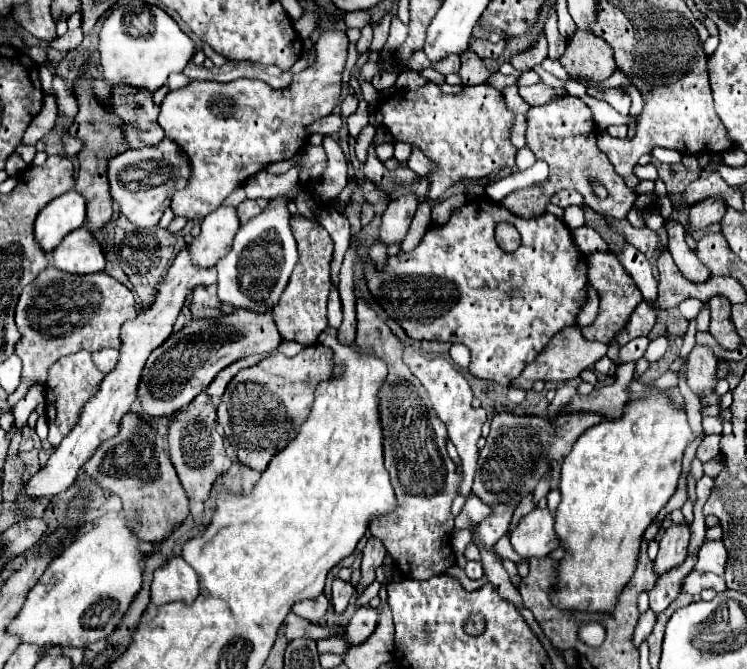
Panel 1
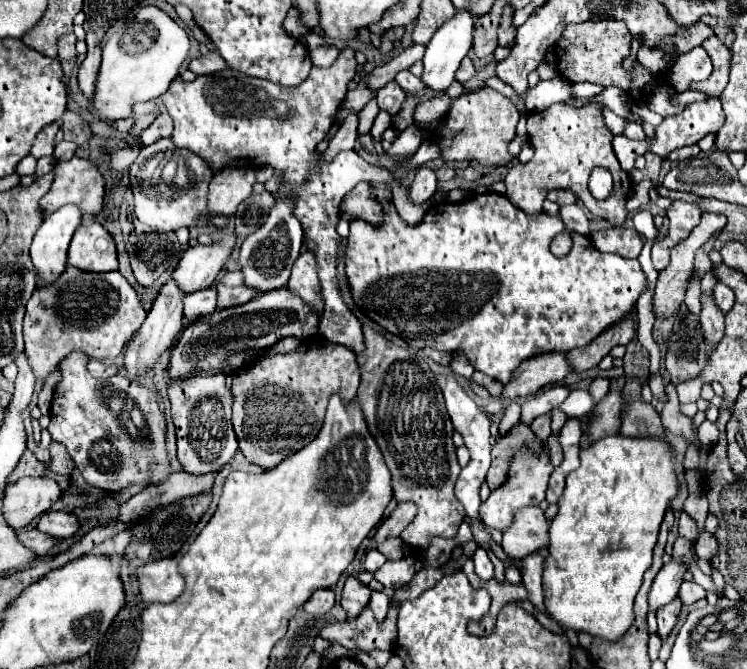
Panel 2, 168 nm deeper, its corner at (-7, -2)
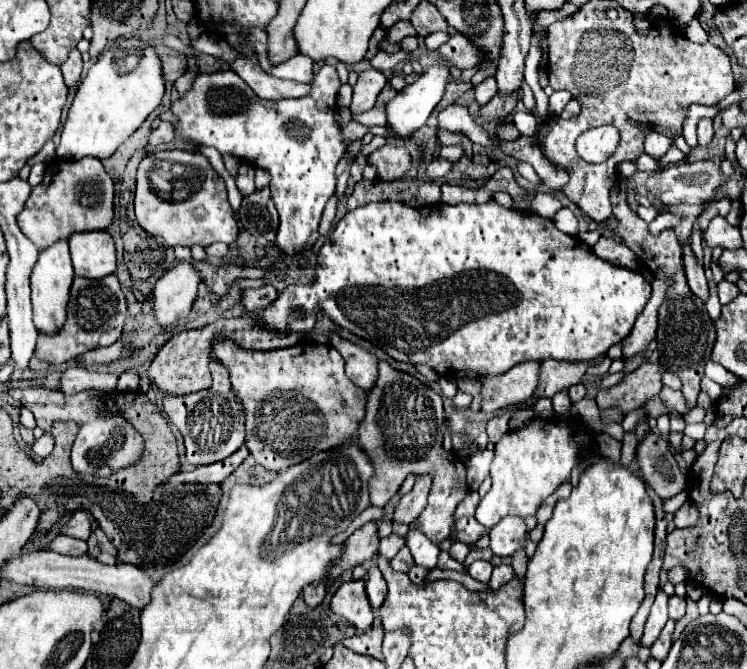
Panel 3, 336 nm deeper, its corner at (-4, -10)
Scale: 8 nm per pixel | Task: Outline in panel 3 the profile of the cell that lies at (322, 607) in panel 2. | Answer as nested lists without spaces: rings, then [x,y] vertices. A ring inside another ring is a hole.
[[[309,584],[303,588],[303,598],[309,608],[315,608],[325,598],[325,586],[323,584]]]

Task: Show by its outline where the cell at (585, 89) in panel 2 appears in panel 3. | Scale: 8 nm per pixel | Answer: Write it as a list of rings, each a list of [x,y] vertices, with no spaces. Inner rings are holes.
[[[565,90],[553,92],[553,94],[549,96],[549,116],[559,116],[561,110],[563,110],[563,106],[565,106],[569,100],[571,100],[571,94],[569,94],[569,92],[565,92]]]

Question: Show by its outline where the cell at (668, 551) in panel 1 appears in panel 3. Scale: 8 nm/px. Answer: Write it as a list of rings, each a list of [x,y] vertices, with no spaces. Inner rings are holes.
[[[659,590],[657,592],[657,598],[655,598],[655,604],[651,608],[651,614],[647,618],[643,636],[639,640],[641,646],[651,646],[657,640],[657,634],[663,630],[663,626],[667,622],[667,600],[669,600],[669,596]]]

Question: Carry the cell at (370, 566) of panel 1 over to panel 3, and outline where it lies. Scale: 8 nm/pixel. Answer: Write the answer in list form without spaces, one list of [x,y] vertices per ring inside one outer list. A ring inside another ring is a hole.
[[[421,474],[421,476],[417,476],[417,482],[415,482],[413,490],[407,492],[401,498],[399,506],[395,508],[393,518],[397,522],[411,524],[411,520],[417,518],[423,512],[423,508],[427,506],[427,496],[429,496],[431,484],[433,484],[433,474]]]

